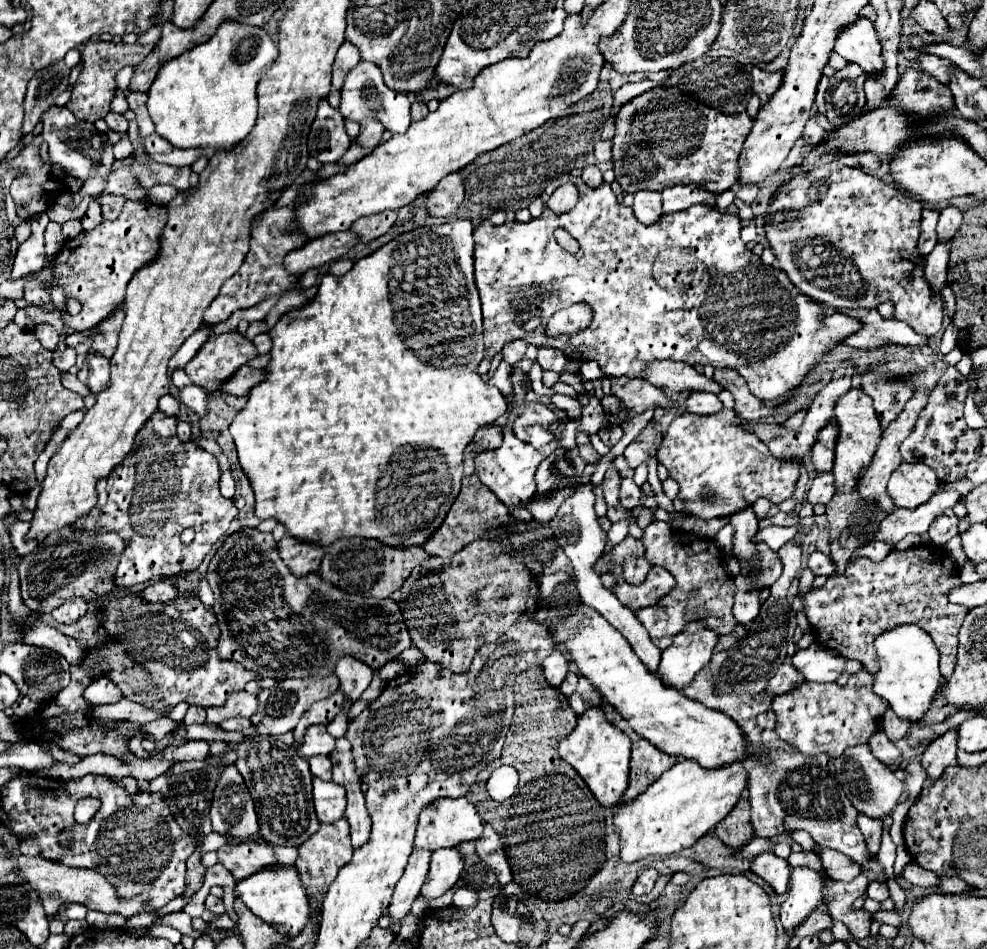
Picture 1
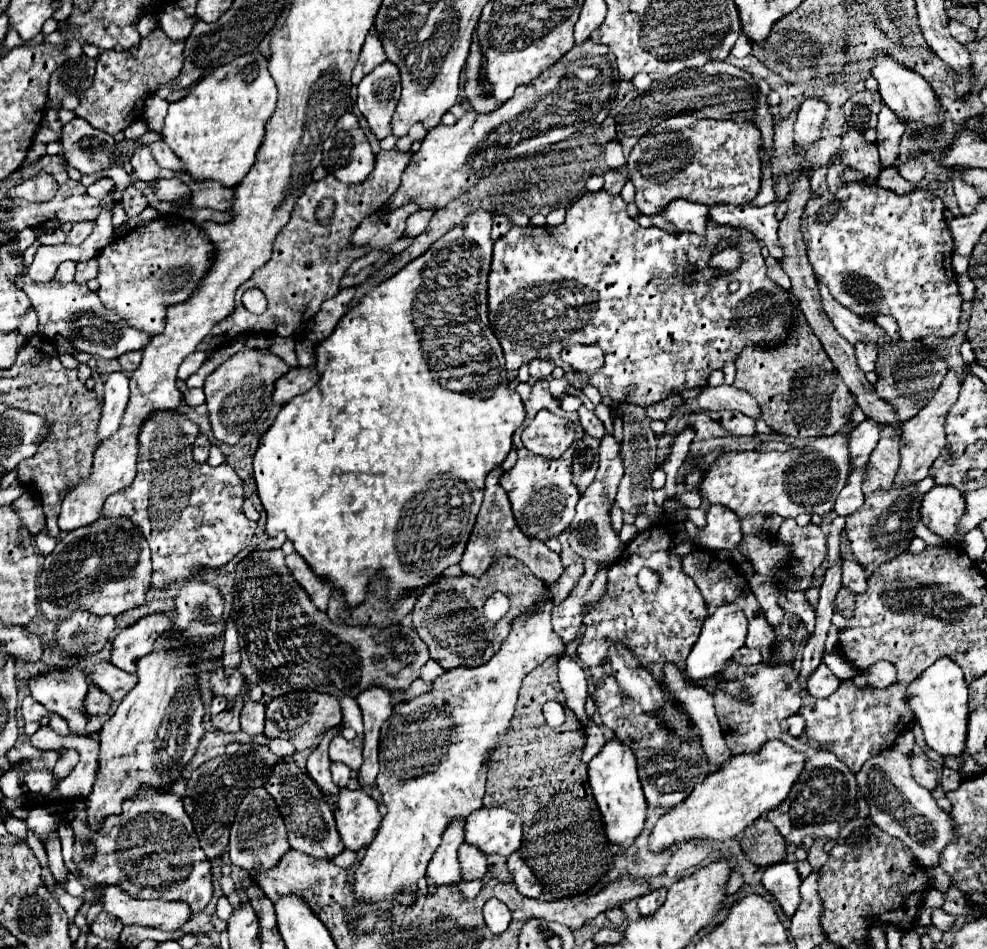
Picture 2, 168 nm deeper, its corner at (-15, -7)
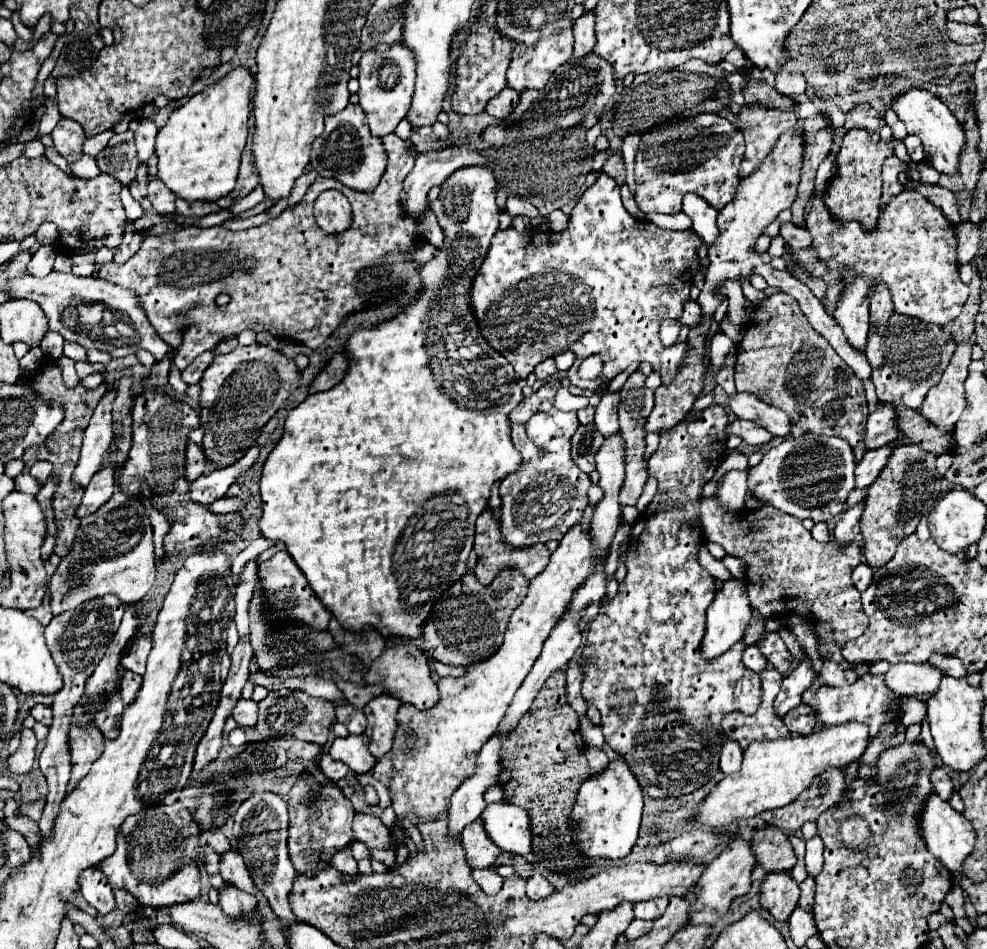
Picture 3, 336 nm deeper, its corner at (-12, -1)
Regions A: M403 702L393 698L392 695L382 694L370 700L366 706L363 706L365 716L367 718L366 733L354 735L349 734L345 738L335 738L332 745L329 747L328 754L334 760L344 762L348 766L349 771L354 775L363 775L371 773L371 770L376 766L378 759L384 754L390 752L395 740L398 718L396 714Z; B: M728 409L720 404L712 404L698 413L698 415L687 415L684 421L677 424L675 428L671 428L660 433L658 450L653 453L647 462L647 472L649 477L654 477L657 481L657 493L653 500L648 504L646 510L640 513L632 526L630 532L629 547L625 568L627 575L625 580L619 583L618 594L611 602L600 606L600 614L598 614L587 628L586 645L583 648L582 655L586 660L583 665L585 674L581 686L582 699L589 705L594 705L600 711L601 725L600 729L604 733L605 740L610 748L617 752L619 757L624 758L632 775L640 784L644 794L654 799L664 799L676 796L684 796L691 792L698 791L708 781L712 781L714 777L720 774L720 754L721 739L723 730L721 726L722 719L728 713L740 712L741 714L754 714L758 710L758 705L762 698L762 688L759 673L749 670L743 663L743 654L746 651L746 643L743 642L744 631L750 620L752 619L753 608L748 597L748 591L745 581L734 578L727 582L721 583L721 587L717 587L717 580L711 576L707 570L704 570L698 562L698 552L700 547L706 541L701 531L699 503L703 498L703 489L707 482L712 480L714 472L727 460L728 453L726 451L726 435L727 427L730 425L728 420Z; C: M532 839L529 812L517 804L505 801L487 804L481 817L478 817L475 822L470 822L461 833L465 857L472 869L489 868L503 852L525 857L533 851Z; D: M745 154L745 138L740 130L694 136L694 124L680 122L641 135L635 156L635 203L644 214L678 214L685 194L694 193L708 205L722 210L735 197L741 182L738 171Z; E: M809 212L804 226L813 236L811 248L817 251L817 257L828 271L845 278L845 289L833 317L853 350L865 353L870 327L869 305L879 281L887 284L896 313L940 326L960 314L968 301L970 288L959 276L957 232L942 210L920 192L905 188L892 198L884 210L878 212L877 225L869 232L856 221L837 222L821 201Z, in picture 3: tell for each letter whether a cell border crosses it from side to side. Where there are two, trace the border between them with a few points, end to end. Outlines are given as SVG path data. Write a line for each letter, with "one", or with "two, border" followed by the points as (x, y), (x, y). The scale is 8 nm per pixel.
A: two, border (364, 733), (368, 736), (368, 749), (377, 759)
B: two, border (718, 588), (706, 610), (700, 654), (706, 660), (712, 660), (736, 641), (742, 641)
C: two, border (481, 817), (480, 820), (484, 831), (490, 840), (503, 851)
D: one
E: one

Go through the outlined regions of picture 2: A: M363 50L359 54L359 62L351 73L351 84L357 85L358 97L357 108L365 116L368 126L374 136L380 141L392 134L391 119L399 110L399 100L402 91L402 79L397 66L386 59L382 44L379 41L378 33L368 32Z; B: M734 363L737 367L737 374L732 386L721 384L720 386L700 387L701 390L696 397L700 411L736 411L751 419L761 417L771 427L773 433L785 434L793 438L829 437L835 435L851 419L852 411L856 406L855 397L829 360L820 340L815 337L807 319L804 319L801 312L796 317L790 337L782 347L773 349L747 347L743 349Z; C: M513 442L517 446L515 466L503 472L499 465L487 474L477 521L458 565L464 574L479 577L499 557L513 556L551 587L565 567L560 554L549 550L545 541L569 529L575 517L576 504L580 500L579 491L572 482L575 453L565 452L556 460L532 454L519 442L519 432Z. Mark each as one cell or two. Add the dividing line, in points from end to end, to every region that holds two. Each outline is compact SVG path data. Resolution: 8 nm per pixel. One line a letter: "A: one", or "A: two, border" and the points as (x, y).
A: two, border (386, 59), (369, 71), (358, 82), (358, 85)
B: two, border (732, 386), (743, 389), (754, 398), (761, 410), (760, 416)
C: two, border (503, 472), (499, 477), (499, 482), (510, 503), (515, 522), (527, 535), (544, 541)

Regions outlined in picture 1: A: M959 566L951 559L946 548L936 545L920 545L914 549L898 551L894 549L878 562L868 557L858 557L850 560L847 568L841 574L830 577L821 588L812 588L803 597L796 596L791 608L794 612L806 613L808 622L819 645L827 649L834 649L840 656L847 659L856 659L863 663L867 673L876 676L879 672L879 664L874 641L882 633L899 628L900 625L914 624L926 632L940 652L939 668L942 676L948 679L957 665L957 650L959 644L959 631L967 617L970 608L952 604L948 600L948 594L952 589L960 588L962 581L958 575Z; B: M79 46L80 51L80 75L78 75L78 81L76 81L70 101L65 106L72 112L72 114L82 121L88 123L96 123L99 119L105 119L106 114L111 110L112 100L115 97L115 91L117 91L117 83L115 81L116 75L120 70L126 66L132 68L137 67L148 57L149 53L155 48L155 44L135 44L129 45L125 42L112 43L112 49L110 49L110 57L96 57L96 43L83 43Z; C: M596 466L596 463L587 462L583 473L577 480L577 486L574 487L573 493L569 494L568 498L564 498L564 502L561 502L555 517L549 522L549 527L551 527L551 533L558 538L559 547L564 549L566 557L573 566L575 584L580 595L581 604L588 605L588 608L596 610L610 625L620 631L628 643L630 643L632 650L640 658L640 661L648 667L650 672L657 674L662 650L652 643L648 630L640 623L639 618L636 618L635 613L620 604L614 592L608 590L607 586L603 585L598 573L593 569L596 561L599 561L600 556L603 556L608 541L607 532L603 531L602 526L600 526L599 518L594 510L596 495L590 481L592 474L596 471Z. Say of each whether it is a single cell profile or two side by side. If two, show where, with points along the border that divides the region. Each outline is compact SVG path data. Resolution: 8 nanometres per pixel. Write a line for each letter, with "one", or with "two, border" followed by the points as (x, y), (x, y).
A: one
B: one
C: one

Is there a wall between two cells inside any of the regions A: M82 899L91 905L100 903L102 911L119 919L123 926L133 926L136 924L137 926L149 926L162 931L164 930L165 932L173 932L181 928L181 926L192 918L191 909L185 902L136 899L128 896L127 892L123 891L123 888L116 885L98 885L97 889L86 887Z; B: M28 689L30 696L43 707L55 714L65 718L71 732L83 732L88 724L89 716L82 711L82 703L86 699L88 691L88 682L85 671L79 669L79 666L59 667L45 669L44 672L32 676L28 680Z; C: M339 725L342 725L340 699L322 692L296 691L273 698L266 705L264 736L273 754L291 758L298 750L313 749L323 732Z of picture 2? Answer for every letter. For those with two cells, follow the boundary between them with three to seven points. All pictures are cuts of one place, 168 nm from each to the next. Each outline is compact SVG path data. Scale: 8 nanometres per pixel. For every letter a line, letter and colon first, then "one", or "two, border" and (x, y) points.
A: one
B: one
C: two, border (267, 737), (286, 739), (296, 750)

